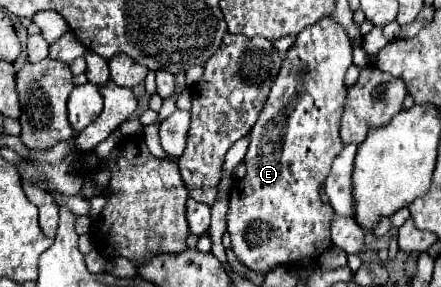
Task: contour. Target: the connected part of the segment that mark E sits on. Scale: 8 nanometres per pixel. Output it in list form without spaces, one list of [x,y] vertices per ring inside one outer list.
[[[330,17],[320,19],[320,23],[314,23],[312,27],[306,27],[304,31],[300,31],[300,35],[296,37],[296,43],[288,49],[286,59],[282,63],[282,69],[270,89],[268,101],[260,113],[260,119],[256,121],[256,125],[252,127],[252,141],[248,147],[248,153],[244,157],[244,163],[248,167],[244,179],[236,181],[234,187],[230,189],[230,209],[228,209],[228,233],[232,237],[232,251],[236,253],[236,257],[250,269],[254,271],[266,271],[272,265],[292,265],[298,261],[316,261],[330,245],[330,219],[332,219],[332,207],[324,205],[320,199],[320,185],[322,181],[328,177],[328,171],[332,167],[332,159],[342,151],[344,143],[340,139],[340,121],[342,121],[342,113],[344,113],[344,99],[346,99],[346,87],[344,87],[344,75],[348,71],[348,67],[352,65],[352,43],[350,37],[346,33],[346,29],[338,23],[334,23]]]

